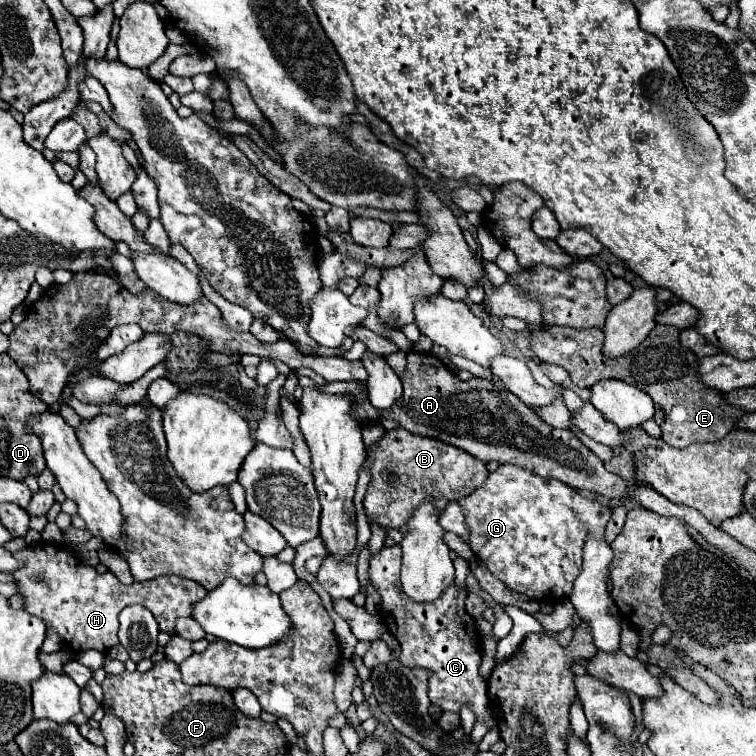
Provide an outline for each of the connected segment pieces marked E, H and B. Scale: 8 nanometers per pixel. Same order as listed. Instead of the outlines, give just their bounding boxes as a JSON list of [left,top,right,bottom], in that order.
[[531,324,745,448],[13,542,207,652],[363,428,489,556]]

